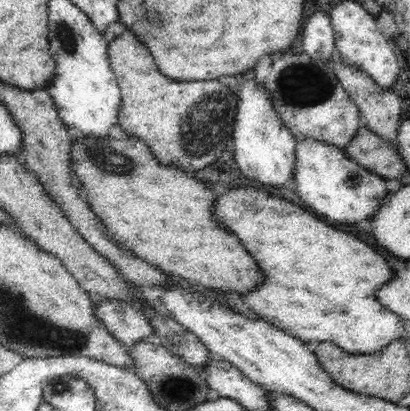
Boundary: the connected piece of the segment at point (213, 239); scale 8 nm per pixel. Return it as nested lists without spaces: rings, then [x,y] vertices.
[[[110,135],[104,139],[83,136],[72,146],[70,157],[75,180],[78,180],[82,192],[86,193],[91,209],[122,248],[142,257],[162,272],[184,280],[190,286],[226,294],[234,292],[240,296],[262,284],[264,274],[260,272],[256,260],[244,250],[234,234],[216,222],[212,214],[216,194],[212,188],[206,182],[190,178],[178,168],[162,166],[143,140],[135,136],[119,140]]]

